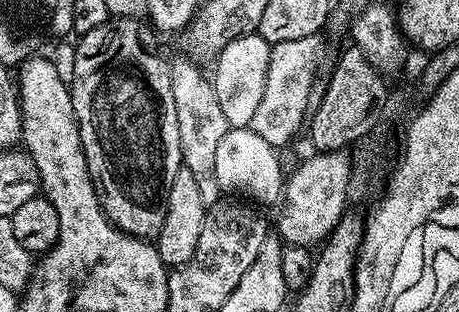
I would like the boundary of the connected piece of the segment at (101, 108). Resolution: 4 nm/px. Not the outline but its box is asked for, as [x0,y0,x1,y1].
[70,18,182,240]

